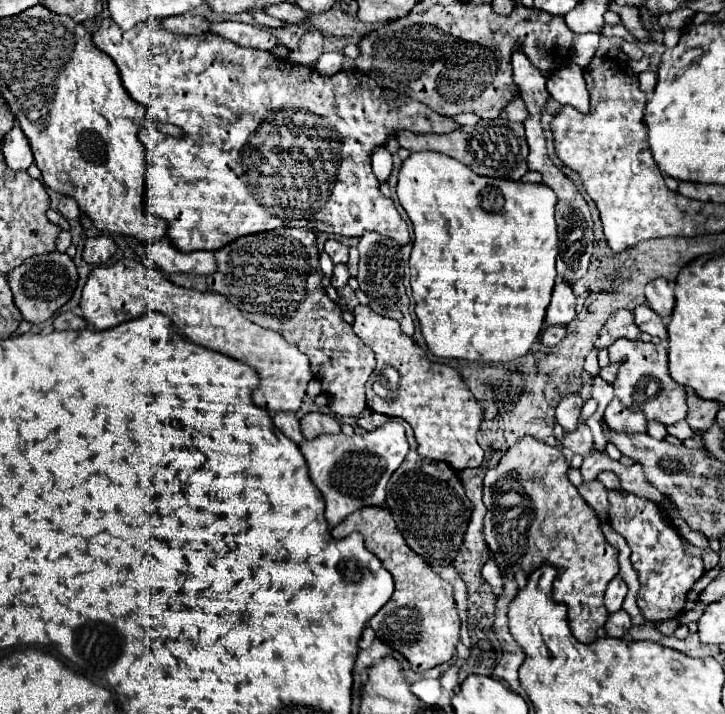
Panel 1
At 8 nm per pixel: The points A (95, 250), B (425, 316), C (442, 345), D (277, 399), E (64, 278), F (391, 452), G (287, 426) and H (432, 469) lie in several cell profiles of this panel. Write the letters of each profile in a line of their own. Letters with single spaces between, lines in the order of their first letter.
A
B C
D
E
F
G
H

